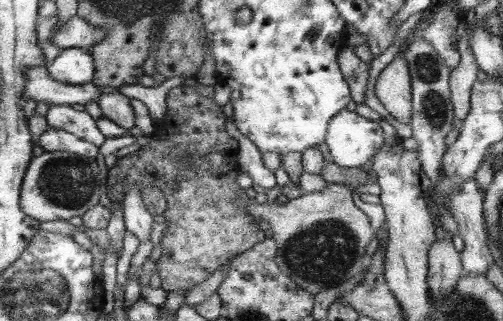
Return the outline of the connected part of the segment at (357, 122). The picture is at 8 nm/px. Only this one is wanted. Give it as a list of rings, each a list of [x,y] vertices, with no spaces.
[[[354,109],[344,110],[331,120],[323,141],[330,149],[331,161],[344,167],[366,165],[386,140],[383,126],[364,118]]]

